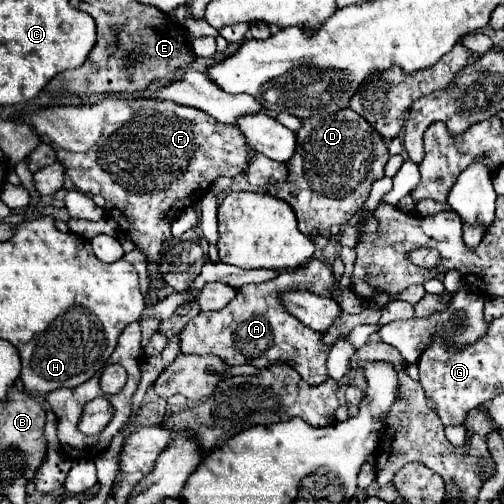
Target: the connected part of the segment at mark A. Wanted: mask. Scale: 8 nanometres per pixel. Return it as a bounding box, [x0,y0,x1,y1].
[178,260,336,384]

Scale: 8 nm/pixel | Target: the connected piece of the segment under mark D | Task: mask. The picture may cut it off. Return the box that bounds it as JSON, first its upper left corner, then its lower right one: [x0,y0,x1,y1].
[268,108,390,236]

